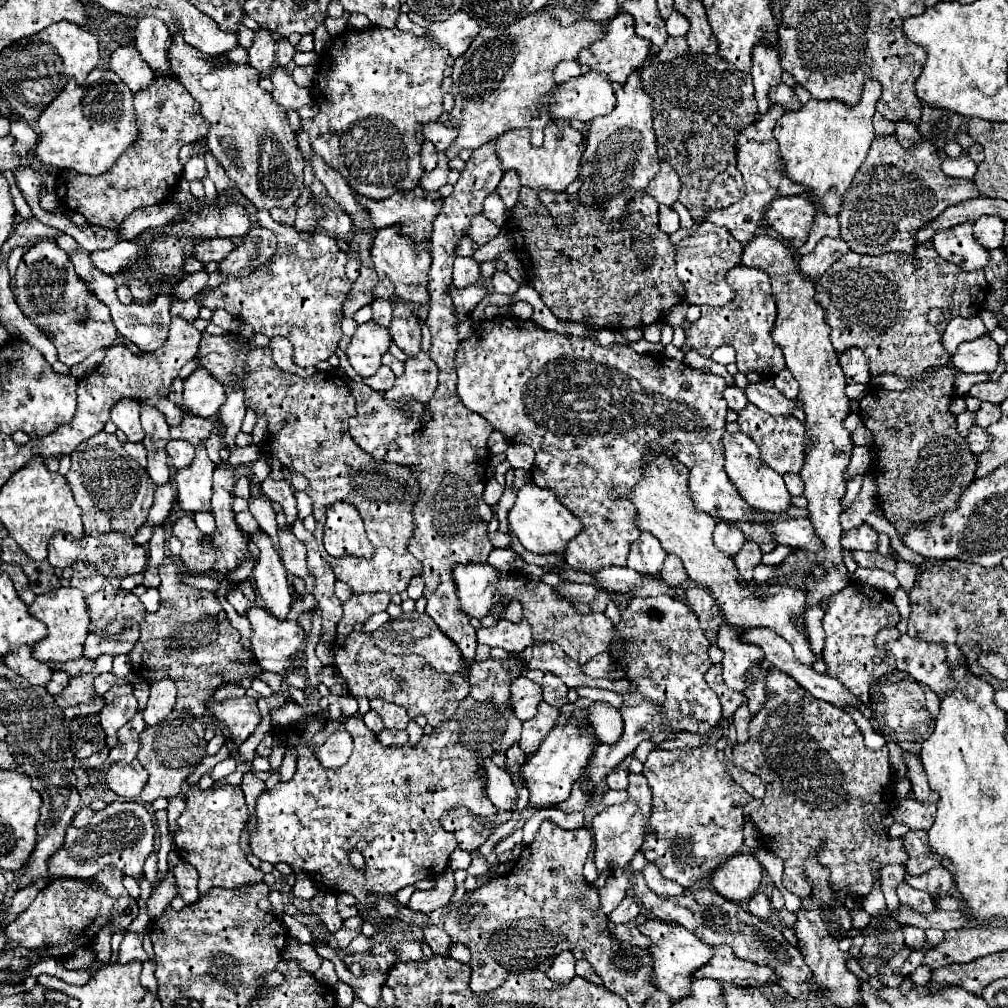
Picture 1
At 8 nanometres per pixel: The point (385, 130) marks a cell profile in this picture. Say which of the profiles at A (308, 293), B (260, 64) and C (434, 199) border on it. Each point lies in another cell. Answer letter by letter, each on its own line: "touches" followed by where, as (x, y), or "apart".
A: apart
B: apart
C: touches (385, 197)

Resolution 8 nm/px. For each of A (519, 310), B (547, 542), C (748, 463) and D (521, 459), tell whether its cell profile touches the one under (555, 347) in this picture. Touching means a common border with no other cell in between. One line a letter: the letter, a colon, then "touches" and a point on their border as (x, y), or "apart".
A: touches (520, 317)
B: touches (566, 508)
C: touches (728, 475)
D: touches (530, 448)

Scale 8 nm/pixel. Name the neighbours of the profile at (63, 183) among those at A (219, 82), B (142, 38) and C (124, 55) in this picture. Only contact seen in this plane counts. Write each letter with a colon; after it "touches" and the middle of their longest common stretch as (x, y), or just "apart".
A: touches (196, 102)
B: touches (164, 75)
C: touches (146, 87)

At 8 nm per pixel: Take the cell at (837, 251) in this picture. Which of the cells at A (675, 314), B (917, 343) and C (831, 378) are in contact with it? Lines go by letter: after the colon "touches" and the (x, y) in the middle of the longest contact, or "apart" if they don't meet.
A: apart
B: touches (830, 265)
C: touches (801, 272)

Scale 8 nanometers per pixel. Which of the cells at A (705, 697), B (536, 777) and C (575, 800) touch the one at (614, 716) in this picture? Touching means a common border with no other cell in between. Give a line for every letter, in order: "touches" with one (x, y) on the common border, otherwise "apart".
A: touches (620, 735)
B: touches (592, 726)
C: apart

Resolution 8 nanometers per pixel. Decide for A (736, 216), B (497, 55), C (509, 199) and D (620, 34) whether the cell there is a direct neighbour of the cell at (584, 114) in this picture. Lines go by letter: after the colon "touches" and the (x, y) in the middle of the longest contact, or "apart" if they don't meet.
A: apart
B: touches (545, 104)
C: apart
D: touches (603, 73)

